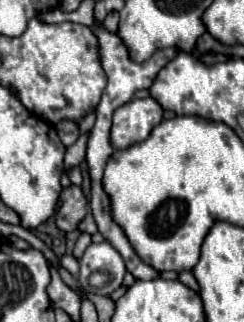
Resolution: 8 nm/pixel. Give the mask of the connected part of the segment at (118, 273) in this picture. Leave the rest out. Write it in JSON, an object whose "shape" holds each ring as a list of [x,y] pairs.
{"shape":[[[106,241],[92,243],[80,259],[78,281],[86,293],[110,295],[122,285],[126,275],[124,261],[120,253]]]}

